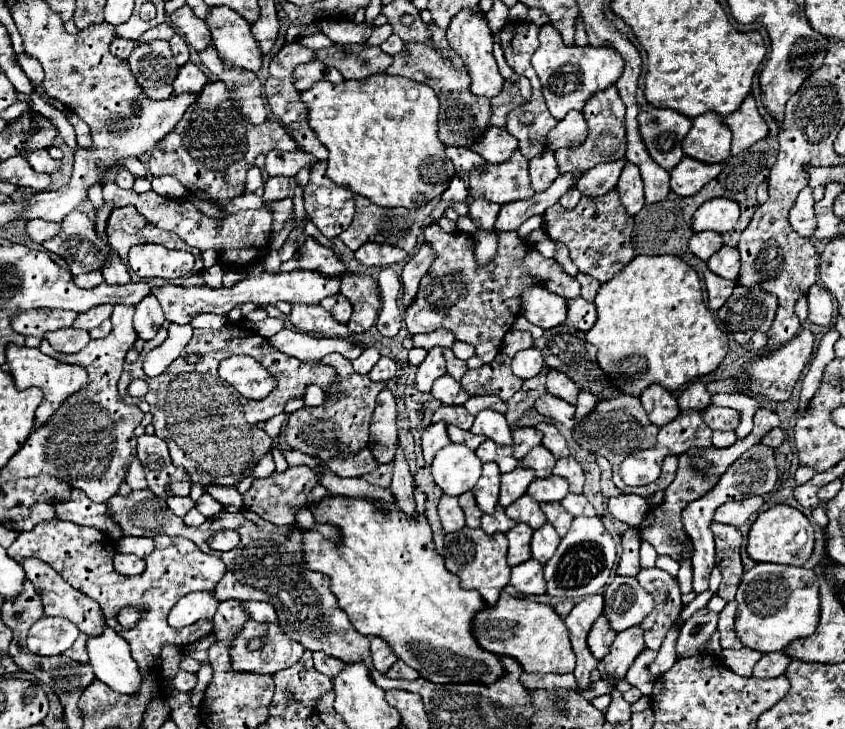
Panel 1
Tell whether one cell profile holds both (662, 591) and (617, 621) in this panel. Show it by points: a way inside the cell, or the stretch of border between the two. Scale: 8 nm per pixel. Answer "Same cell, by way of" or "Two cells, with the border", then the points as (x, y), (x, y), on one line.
Two cells, with the border (639, 584), (645, 589), (645, 592), (652, 594), (654, 600), (653, 611), (650, 611), (649, 616), (645, 618), (644, 622), (641, 622), (640, 626)

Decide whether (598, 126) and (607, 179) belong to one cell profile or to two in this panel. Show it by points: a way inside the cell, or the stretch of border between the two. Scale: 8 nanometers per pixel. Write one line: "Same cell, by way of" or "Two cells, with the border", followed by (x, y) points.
Two cells, with the border (576, 181), (579, 181), (589, 170), (592, 170), (599, 164), (609, 162), (613, 163), (616, 161), (621, 161), (622, 159), (626, 159)

